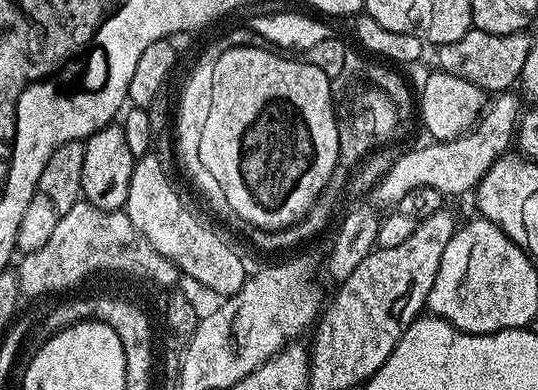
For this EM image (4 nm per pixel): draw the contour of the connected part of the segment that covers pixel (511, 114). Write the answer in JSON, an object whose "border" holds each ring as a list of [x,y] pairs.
{"border":[[[499,93],[488,102],[480,120],[474,128],[467,134],[448,139],[446,141],[428,142],[428,147],[415,147],[412,151],[407,151],[404,155],[399,155],[391,163],[391,168],[387,171],[387,176],[375,187],[375,199],[383,209],[394,208],[405,197],[405,193],[410,193],[412,189],[421,189],[421,185],[429,185],[429,189],[437,189],[444,197],[451,195],[463,195],[474,192],[479,186],[480,180],[485,177],[485,173],[494,165],[500,156],[508,154],[510,145],[517,135],[517,124],[521,118],[521,106],[519,107],[520,96],[515,93]]]}

